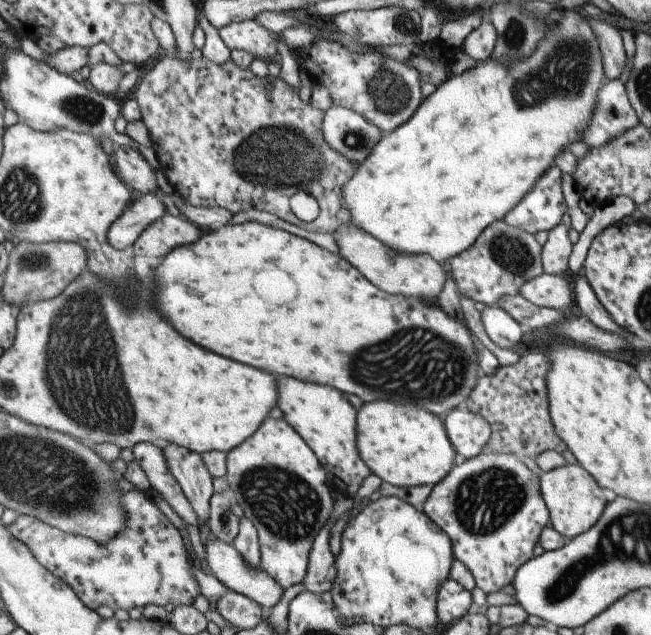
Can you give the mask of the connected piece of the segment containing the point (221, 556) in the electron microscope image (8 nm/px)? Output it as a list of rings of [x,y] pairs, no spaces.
[[[210,536],[204,543],[204,557],[210,574],[219,580],[226,590],[249,597],[265,611],[270,610],[282,597],[284,590],[280,588],[277,582],[260,567],[250,567],[247,563],[244,563],[242,556],[233,548],[232,544],[219,542]]]

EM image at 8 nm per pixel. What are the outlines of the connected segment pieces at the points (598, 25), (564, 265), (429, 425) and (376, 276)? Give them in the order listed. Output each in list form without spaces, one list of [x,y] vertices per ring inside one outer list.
[[[585,15],[584,19],[590,24],[593,34],[597,36],[601,58],[603,58],[605,78],[607,80],[619,78],[619,74],[621,74],[621,70],[623,70],[626,62],[621,37],[618,32],[619,29],[605,24],[605,22],[597,18],[592,19],[587,15]]]
[[[562,223],[547,233],[547,239],[540,250],[542,272],[550,275],[562,275],[568,268],[568,256],[572,245],[567,238],[567,230]]]
[[[363,403],[355,415],[358,455],[377,478],[396,487],[434,486],[450,470],[454,448],[438,416],[412,404]]]
[[[346,223],[345,232],[331,234],[337,245],[338,254],[351,266],[354,266],[359,274],[362,274],[373,286],[392,295],[412,296],[425,301],[434,301],[439,294],[446,279],[446,266],[440,265],[429,255],[403,255],[387,252],[380,240],[374,239],[362,228]]]

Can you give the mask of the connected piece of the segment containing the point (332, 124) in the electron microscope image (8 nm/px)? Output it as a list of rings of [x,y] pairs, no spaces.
[[[332,106],[324,112],[322,135],[336,153],[347,157],[353,164],[359,164],[367,158],[383,133],[358,112]]]

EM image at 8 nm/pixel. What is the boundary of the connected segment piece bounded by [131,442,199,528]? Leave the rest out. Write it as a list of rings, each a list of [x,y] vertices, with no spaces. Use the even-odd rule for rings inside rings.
[[[137,443],[131,448],[133,460],[145,473],[150,488],[167,502],[169,508],[179,516],[185,526],[198,526],[198,518],[190,507],[189,501],[182,493],[180,486],[168,471],[161,446],[151,443]]]

